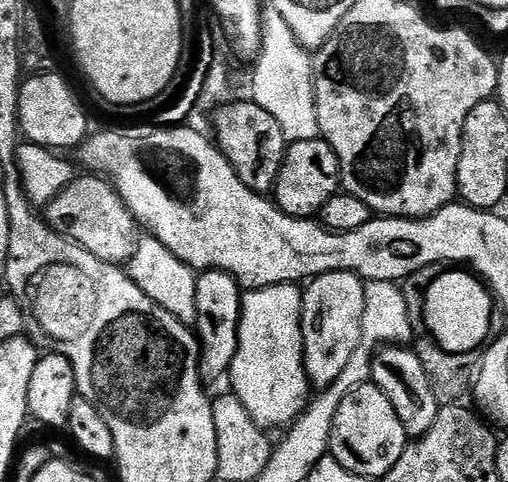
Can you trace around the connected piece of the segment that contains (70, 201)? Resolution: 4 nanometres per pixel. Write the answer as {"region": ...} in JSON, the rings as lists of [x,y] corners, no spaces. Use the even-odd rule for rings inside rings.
{"region":[[[83,173],[80,179],[79,176],[72,178],[70,185],[52,203],[47,204],[45,218],[56,233],[63,235],[66,239],[70,239],[78,247],[83,247],[89,253],[93,253],[93,257],[97,257],[106,263],[126,264],[135,251],[137,242],[135,219],[131,216],[129,208],[123,203],[123,198],[116,193],[115,186],[98,173]]]}

